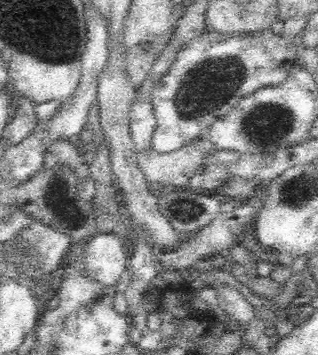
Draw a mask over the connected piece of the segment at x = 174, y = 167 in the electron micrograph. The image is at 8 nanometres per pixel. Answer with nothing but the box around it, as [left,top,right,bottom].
[138,134,218,188]

